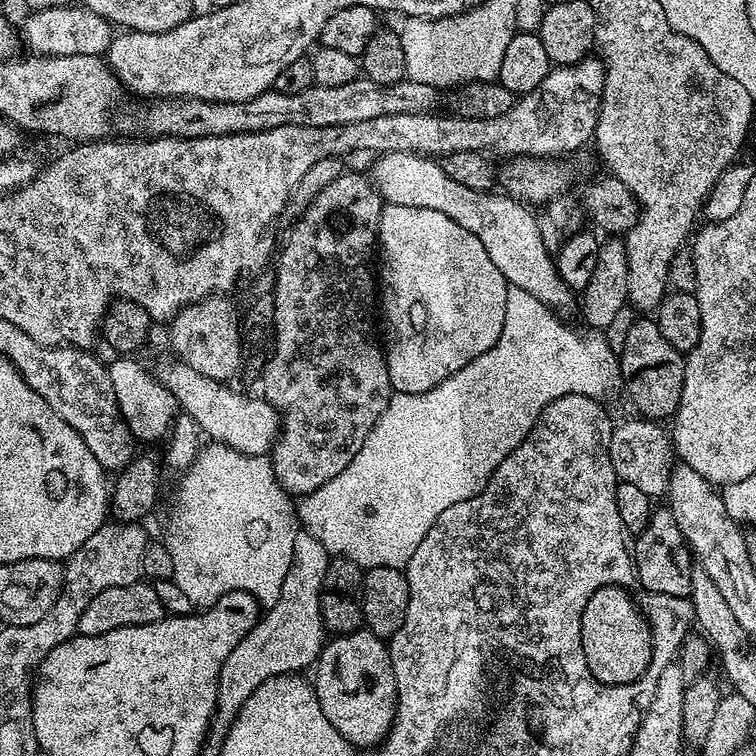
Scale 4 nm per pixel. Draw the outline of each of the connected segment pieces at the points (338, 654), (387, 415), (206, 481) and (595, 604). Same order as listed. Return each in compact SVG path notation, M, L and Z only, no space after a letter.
M367 630L337 635L325 643L314 664L315 670L316 697L322 706L322 714L330 718L330 726L334 726L334 730L338 730L338 734L342 734L342 738L346 738L353 749L375 749L387 737L396 720L396 683L387 643Z
M509 287L506 294L506 318L502 326L502 334L498 334L498 342L494 342L494 346L490 346L490 350L486 350L486 354L478 354L478 358L474 358L466 366L462 366L462 370L450 374L450 378L446 378L441 384L422 394L406 394L405 392L393 394L388 399L388 405L382 418L378 418L378 422L370 430L366 442L362 442L362 450L358 450L358 454L354 454L350 466L346 466L346 470L342 470L335 478L328 480L318 490L314 490L309 496L305 496L299 501L300 520L304 523L301 524L303 529L314 534L318 538L318 542L322 542L322 546L331 549L334 544L332 541L332 504L336 508L340 508L344 504L345 530L352 536L361 536L362 539L368 540L367 567L390 566L401 570L407 569L410 558L414 558L414 550L418 550L418 546L422 546L422 538L426 538L426 534L430 530L430 526L434 526L438 514L442 514L442 510L447 510L449 506L464 504L471 496L477 496L486 486L490 474L494 474L494 470L502 462L502 458L506 458L506 454L513 452L528 437L530 430L540 420L542 410L546 410L546 406L550 402L554 402L566 394L582 394L595 400L600 400L607 394L608 372L604 369L603 362L588 349L587 342L570 325L563 324L556 316L559 315L542 302L538 302L538 298L534 298L534 294L521 288Z
M208 442L201 447L196 460L181 476L184 477L180 480L180 489L176 492L176 501L173 502L172 509L168 512L168 529L162 536L163 544L170 550L170 558L174 558L174 574L171 580L178 582L181 590L190 597L193 606L200 610L211 608L213 604L217 604L223 596L230 592L249 592L264 606L276 604L280 598L282 582L286 578L286 570L290 570L292 565L294 538L298 531L298 525L296 525L296 508L292 505L294 503L293 497L285 492L283 486L278 482L278 478L272 469L271 459L267 455L247 456L225 444Z
M600 592L600 596L589 602L586 606L586 637L590 667L603 680L630 682L650 666L652 636L646 617L644 614L636 616L636 610L632 608L632 604L628 604L628 600L624 600L624 596L620 596L620 592Z

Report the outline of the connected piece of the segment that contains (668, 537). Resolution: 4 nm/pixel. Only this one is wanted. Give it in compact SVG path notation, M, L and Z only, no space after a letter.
M657 507L646 530L642 530L635 537L634 563L636 578L640 581L640 587L645 593L691 597L694 552L688 541L684 539L671 508Z

